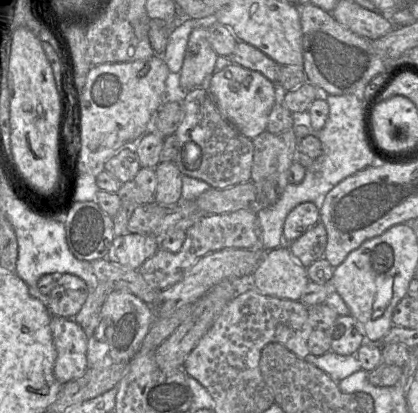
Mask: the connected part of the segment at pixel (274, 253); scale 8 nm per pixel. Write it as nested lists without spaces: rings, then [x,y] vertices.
[[[281,245],[264,254],[250,286],[263,295],[299,301],[309,282],[306,268],[295,260],[288,246]]]

